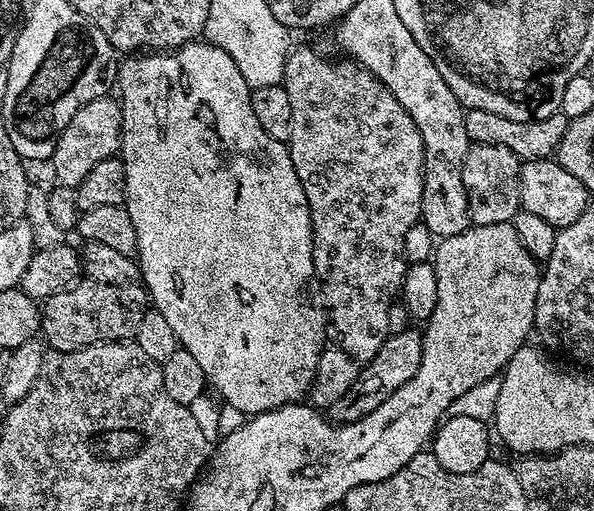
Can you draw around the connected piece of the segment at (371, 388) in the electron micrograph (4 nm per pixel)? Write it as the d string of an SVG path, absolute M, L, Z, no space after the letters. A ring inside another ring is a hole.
M410 327L400 334L387 334L385 343L381 343L381 351L373 355L373 359L366 362L359 370L359 377L353 383L353 387L337 403L333 403L325 410L328 421L336 425L348 425L381 407L397 387L405 387L413 375L417 375L417 367L421 367L421 355L423 354L423 334L418 328Z

